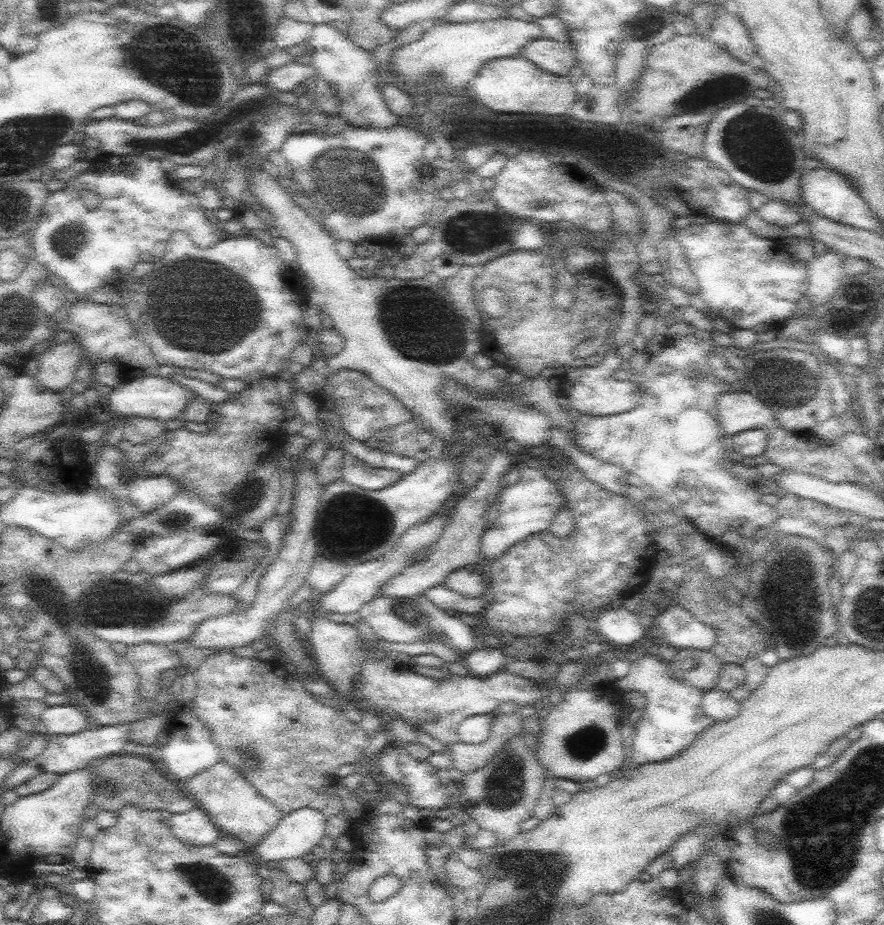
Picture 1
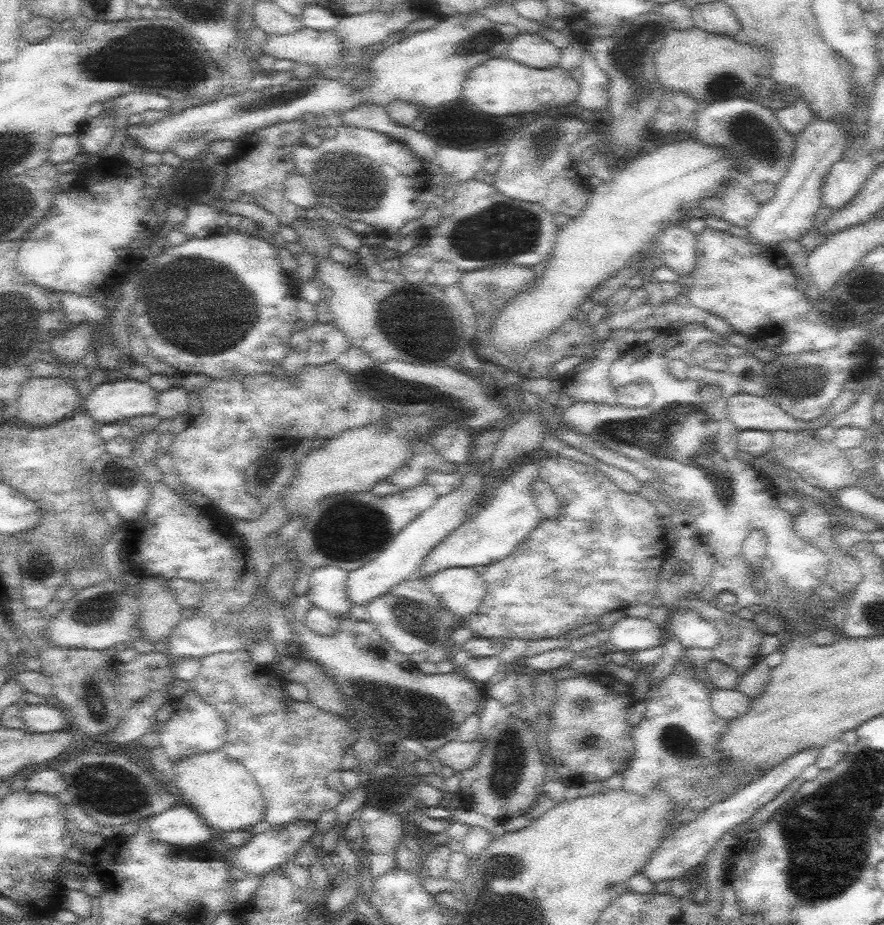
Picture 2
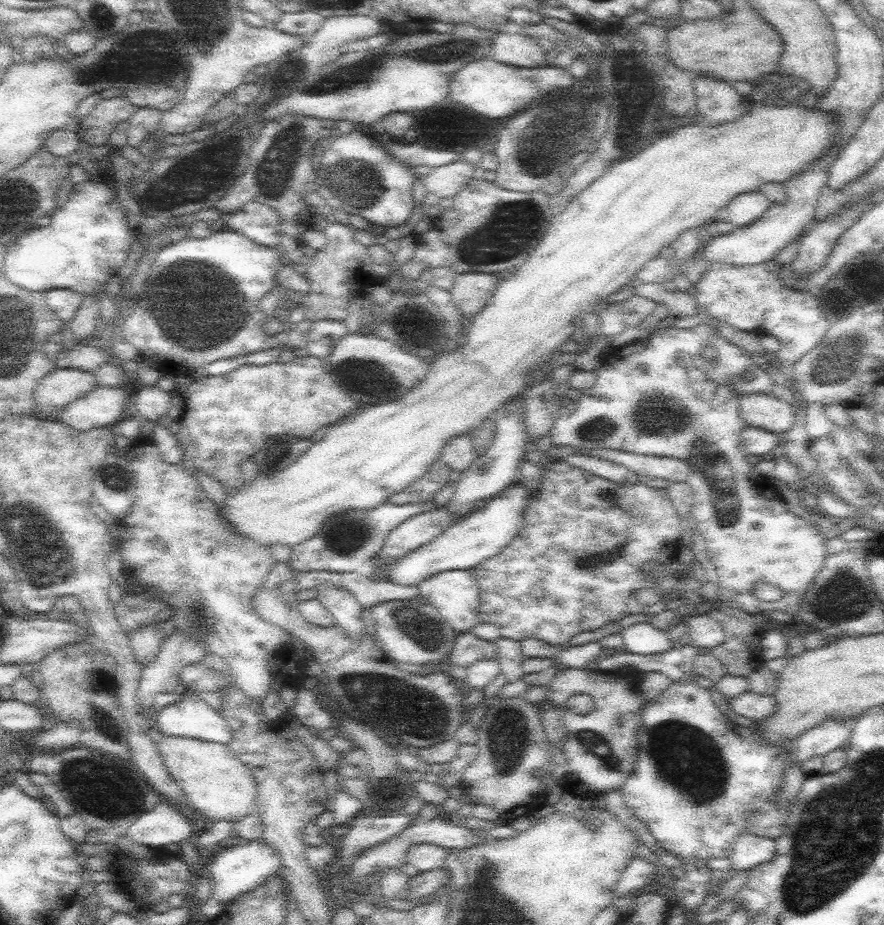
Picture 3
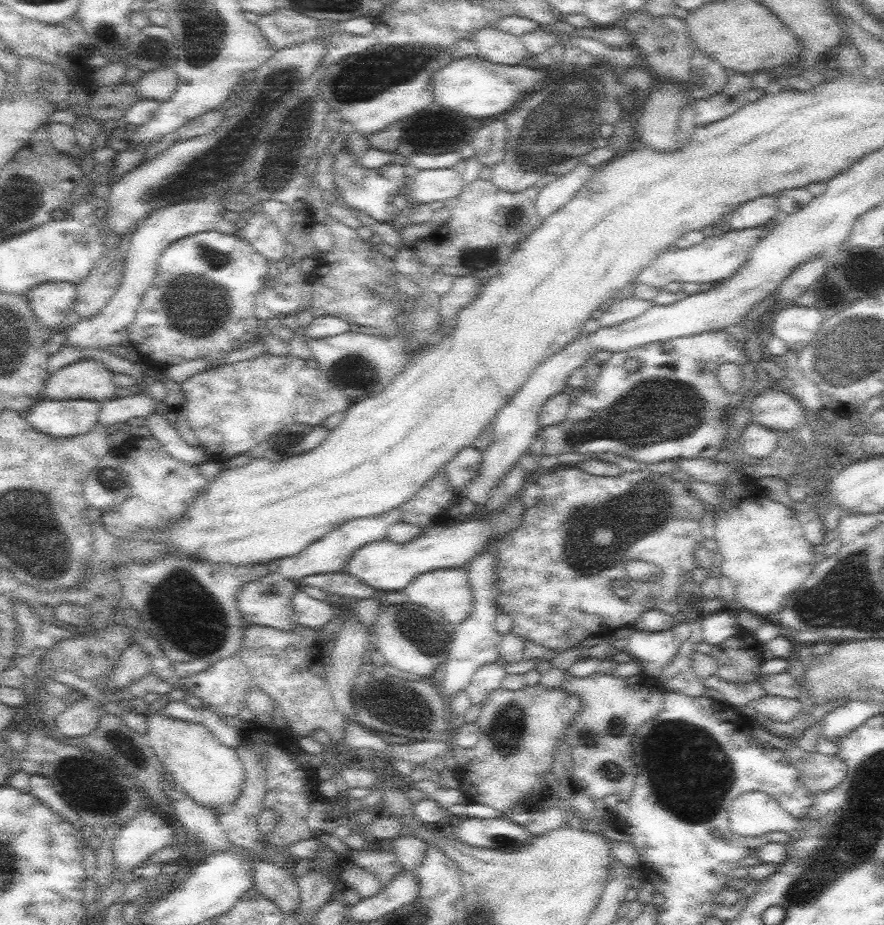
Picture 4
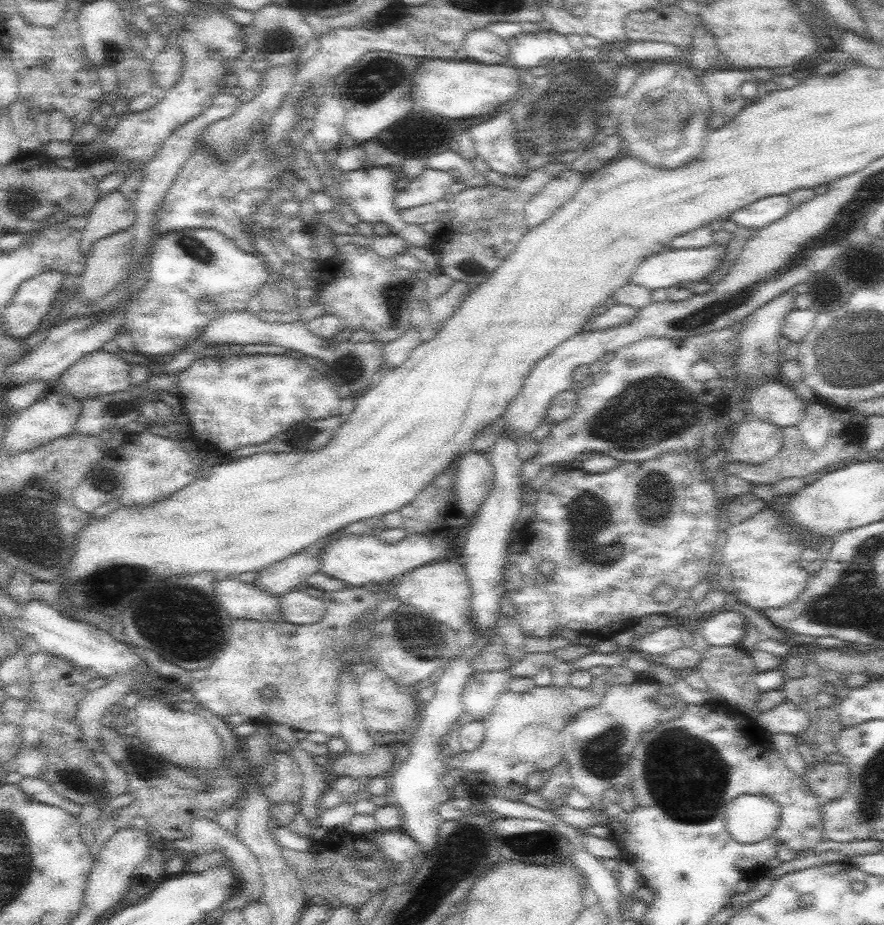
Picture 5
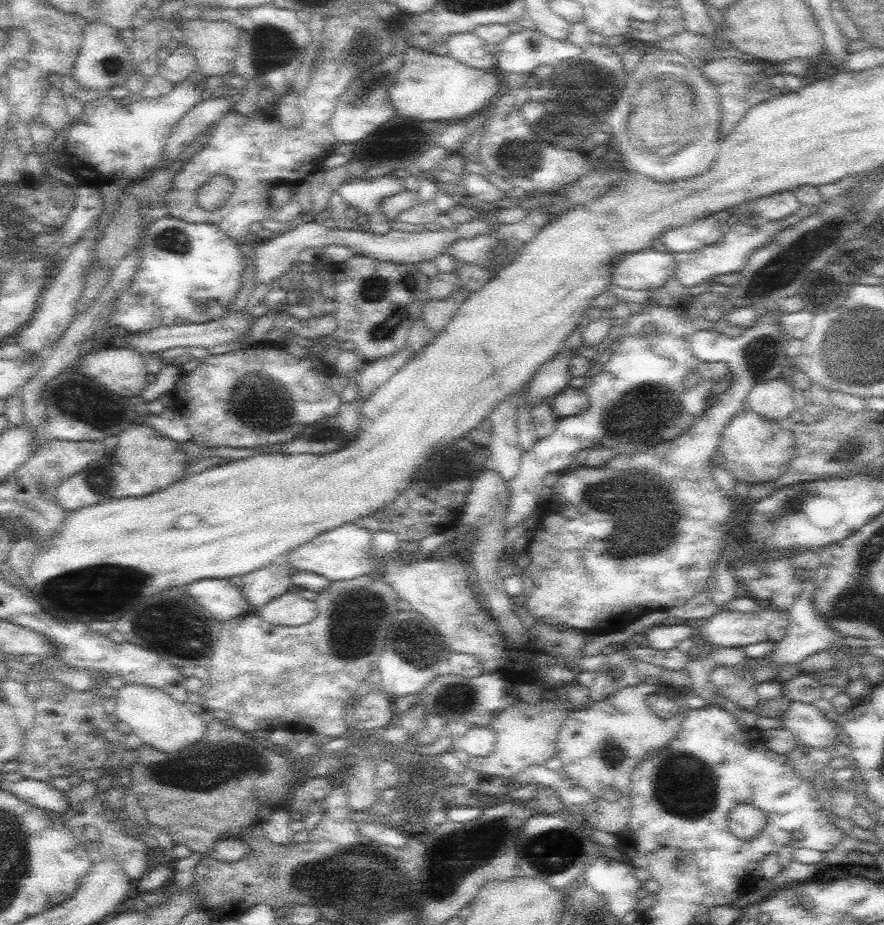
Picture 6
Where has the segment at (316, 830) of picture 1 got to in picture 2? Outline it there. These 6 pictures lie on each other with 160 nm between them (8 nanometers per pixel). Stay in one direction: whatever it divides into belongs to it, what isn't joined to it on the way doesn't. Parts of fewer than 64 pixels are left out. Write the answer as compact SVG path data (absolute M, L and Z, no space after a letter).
M294 820L294 824L288 824L282 830L265 830L256 834L240 848L236 848L236 852L228 856L228 862L231 867L244 869L248 876L258 874L264 877L275 868L283 868L286 862L295 858L303 844L312 839L316 829L317 824L312 820Z

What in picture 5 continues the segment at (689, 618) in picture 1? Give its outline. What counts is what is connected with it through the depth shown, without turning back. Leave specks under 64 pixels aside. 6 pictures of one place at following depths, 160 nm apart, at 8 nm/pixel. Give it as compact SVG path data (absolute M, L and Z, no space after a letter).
M740 610L720 611L710 618L702 621L700 630L704 635L704 645L710 647L727 647L735 644L741 644L746 630L746 617L740 614Z

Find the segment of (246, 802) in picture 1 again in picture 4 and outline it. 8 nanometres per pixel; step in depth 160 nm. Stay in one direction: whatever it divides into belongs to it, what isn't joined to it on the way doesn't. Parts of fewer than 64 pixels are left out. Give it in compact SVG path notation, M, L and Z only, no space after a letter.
M162 710L146 714L146 735L153 752L164 765L173 780L198 805L218 810L227 804L235 804L244 787L245 770L238 752L228 748L201 722L189 722L163 714Z

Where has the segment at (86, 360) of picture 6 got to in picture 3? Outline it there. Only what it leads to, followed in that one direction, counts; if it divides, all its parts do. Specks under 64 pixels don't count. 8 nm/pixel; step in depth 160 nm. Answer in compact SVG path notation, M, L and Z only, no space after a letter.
M55 368L36 387L37 418L53 420L68 404L82 398L98 386L95 372L75 368Z

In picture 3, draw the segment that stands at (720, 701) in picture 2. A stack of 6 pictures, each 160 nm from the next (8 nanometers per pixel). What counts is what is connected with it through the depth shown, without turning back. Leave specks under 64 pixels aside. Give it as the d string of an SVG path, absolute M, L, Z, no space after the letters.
M752 691L743 692L734 698L727 698L726 702L736 714L756 722L769 719L777 707L774 695L766 696Z

